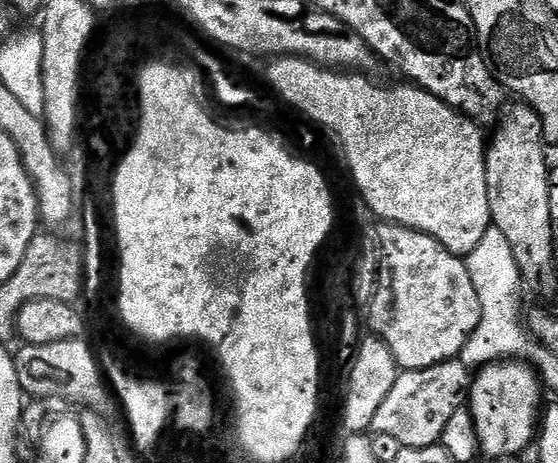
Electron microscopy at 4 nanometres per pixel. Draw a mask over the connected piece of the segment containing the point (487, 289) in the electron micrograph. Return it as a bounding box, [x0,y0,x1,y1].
[460,227,532,367]

